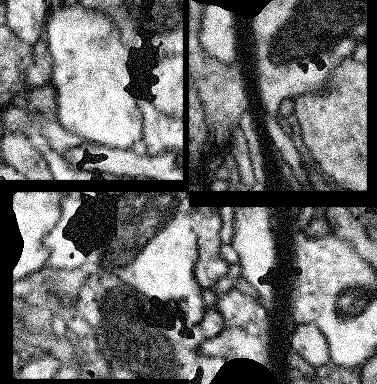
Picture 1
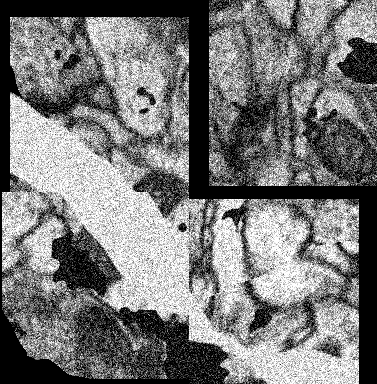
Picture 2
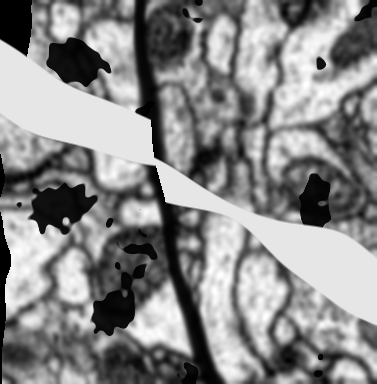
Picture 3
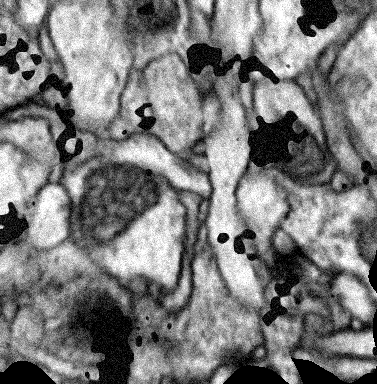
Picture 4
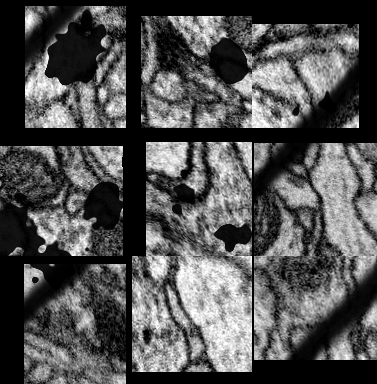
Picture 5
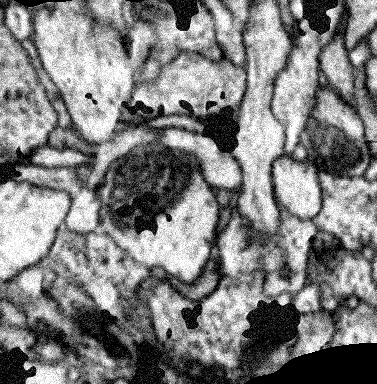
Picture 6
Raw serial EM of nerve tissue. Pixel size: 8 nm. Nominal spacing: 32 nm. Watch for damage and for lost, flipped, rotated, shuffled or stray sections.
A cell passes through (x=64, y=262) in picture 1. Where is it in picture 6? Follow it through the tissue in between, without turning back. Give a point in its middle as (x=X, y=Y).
(x=81, y=218)

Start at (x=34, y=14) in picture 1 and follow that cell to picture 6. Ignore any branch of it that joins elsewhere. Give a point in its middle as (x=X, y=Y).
(x=18, y=20)

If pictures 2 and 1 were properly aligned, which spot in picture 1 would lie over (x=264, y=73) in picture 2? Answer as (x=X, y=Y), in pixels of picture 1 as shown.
(x=217, y=110)

